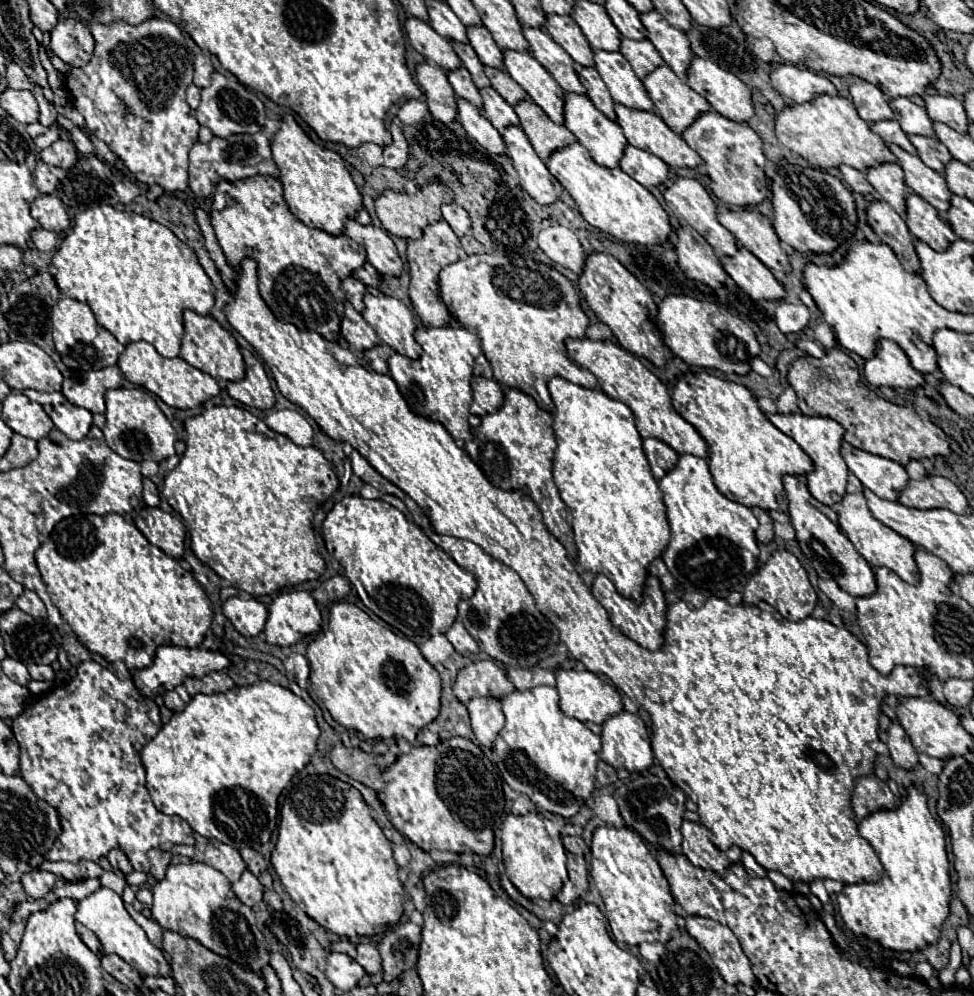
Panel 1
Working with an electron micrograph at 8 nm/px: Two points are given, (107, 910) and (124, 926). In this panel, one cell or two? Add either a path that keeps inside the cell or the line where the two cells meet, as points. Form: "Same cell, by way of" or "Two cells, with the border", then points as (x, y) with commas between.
Same cell, by way of (119, 914)

